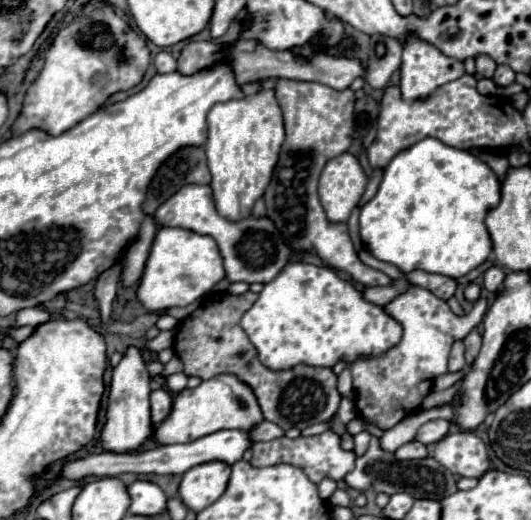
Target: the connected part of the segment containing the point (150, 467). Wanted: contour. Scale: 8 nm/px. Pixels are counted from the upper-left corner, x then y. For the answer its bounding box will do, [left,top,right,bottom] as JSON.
[63,431,253,479]

